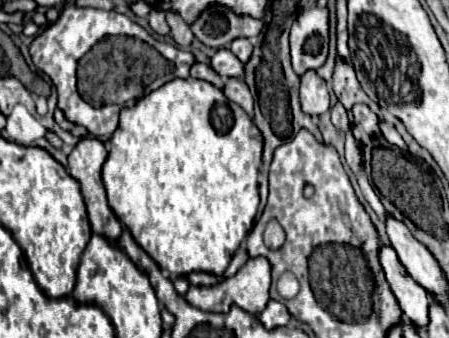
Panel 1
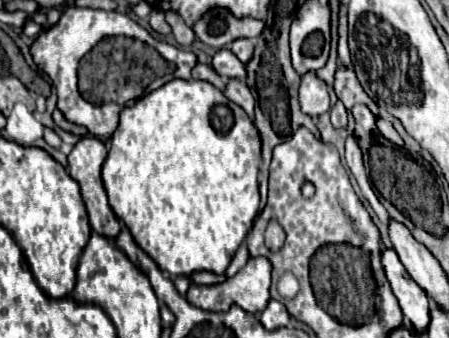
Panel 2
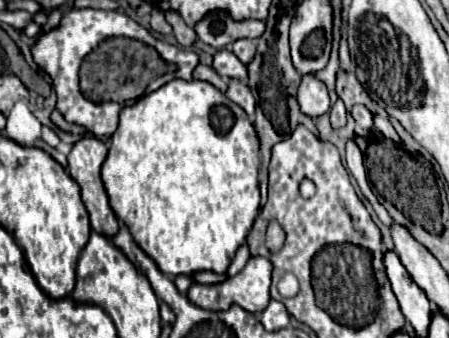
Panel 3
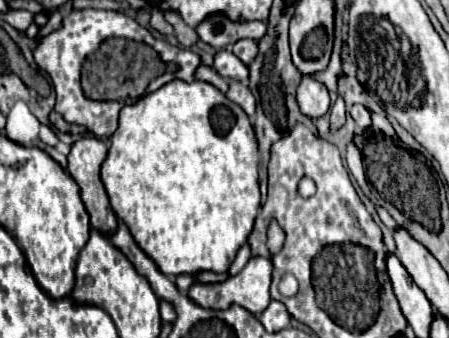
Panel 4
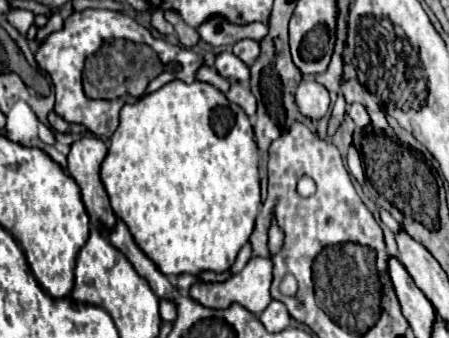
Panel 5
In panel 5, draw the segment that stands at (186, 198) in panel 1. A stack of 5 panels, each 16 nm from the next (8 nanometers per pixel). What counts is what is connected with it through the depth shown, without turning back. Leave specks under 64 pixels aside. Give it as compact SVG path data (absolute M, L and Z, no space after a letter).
M174 80L174 82L168 82L166 86L162 86L160 90L138 98L138 102L134 102L134 104L124 104L124 108L120 110L120 126L112 134L108 154L102 162L100 180L102 180L102 184L104 184L104 188L110 196L110 206L114 210L114 214L128 226L128 230L134 236L140 250L166 276L172 276L172 274L178 276L178 274L186 274L186 272L188 274L202 274L206 270L212 270L212 272L228 270L234 264L240 248L248 242L248 238L254 230L254 220L256 220L262 203L258 171L258 148L256 148L254 130L248 122L248 116L244 114L244 110L238 104L232 104L212 84L204 84L204 82L198 82L198 80L192 82L192 84L184 84L182 80Z

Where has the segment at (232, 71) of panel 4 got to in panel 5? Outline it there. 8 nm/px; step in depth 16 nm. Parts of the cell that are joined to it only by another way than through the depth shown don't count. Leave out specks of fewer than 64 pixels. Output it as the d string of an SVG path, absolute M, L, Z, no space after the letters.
M230 50L216 56L216 70L220 76L224 76L228 80L238 80L244 84L250 80L248 66L238 56L234 56Z

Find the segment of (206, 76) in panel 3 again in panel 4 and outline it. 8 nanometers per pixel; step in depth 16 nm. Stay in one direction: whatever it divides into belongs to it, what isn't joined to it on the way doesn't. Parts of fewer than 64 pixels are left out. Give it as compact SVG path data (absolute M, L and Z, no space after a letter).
M204 64L196 70L196 80L202 80L202 82L208 82L208 84L216 86L220 92L226 92L228 90L228 82L214 68L204 66Z

